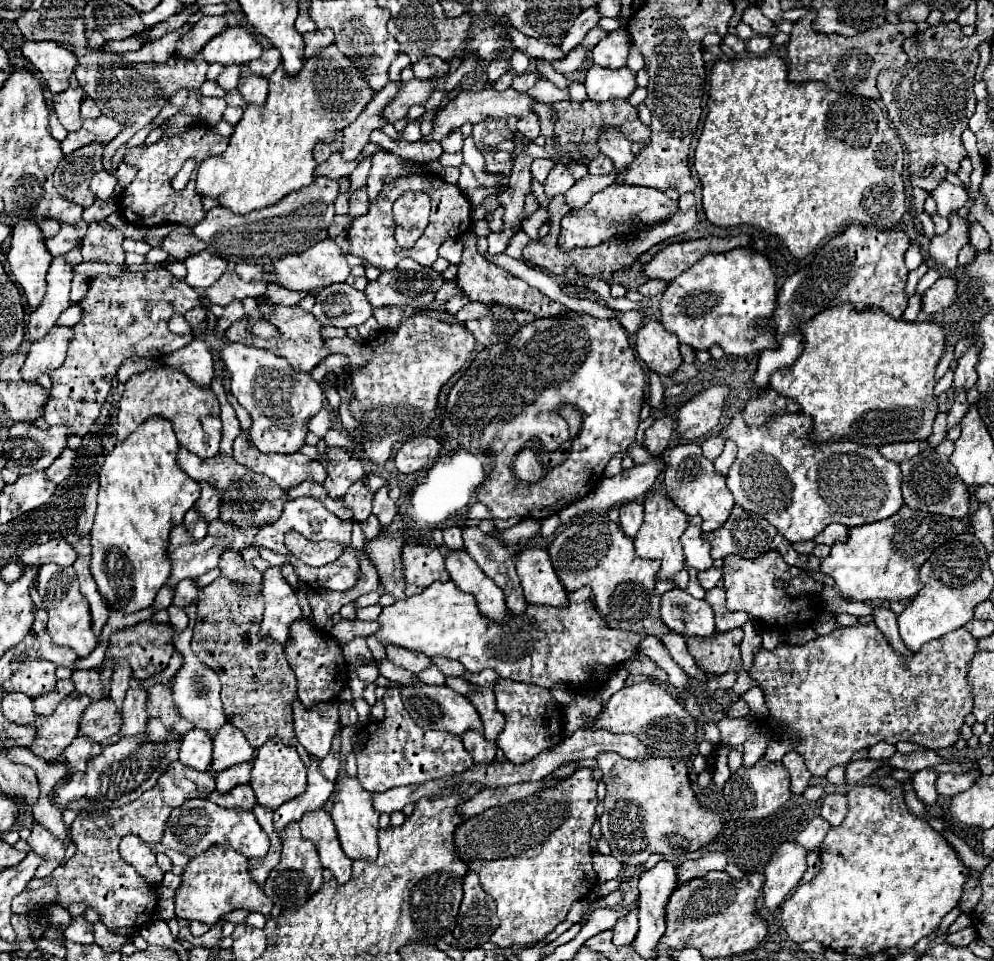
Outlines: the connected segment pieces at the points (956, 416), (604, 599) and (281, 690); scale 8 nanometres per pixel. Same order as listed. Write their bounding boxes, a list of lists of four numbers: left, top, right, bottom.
[[947,392,969,429],[549,513,709,679],[191,577,297,747]]

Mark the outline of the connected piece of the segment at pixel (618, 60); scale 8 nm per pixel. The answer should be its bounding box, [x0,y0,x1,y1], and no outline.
[591,29,631,69]

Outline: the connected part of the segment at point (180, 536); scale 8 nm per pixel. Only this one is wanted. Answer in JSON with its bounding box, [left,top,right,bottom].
[167,525,227,587]

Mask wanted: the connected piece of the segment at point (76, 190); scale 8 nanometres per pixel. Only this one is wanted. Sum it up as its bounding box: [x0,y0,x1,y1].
[53,143,103,207]

